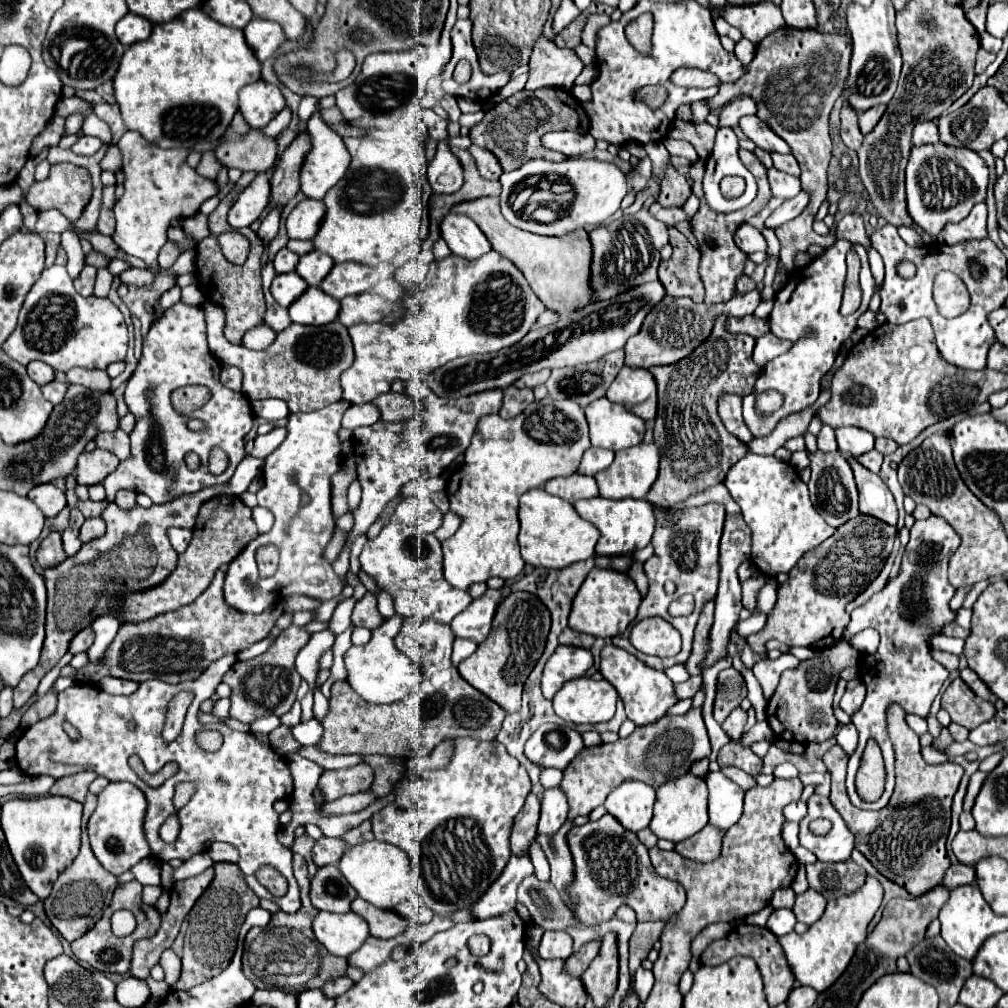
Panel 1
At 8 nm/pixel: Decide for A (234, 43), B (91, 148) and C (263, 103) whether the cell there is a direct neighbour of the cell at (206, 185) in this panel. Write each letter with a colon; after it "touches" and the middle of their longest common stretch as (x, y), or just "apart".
A: touches (156, 143)
B: apart
C: apart

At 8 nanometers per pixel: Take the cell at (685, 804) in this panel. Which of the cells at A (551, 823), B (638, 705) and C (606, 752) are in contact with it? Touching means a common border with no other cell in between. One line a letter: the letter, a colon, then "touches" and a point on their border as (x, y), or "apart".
A: apart
B: apart
C: touches (669, 779)

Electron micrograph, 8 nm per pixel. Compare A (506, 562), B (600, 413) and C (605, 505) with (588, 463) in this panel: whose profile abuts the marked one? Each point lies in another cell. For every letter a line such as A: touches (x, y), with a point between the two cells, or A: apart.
A: touches (581, 459)
B: touches (603, 448)
C: apart

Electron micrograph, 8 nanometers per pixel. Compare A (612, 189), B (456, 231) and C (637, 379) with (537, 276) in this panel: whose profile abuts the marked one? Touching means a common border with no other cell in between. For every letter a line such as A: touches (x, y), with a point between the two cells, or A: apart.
A: touches (533, 232)
B: touches (476, 224)
C: apart

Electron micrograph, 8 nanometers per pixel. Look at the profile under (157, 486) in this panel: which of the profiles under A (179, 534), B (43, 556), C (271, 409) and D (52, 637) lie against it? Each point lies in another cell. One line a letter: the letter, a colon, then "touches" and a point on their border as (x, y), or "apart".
A: apart
B: apart
C: touches (252, 411)
D: touches (187, 494)

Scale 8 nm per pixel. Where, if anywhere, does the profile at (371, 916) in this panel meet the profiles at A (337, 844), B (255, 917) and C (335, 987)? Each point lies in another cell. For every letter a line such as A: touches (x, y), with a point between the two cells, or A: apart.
A: apart
B: apart
C: apart

